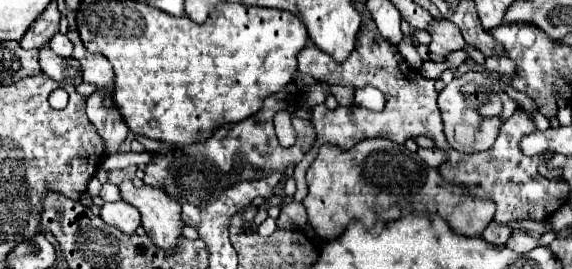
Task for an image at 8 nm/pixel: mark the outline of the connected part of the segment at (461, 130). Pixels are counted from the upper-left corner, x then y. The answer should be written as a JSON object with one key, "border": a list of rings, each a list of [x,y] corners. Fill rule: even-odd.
{"border":[[[469,71],[465,73],[463,77],[457,77],[453,79],[449,85],[445,85],[445,89],[439,93],[439,109],[441,109],[441,115],[443,115],[443,123],[445,123],[445,135],[447,135],[447,141],[453,149],[457,151],[463,151],[463,153],[477,153],[477,151],[485,151],[489,149],[497,135],[499,135],[499,129],[501,129],[501,123],[505,119],[509,119],[509,115],[513,115],[513,111],[517,109],[517,103],[505,95],[495,83],[493,83],[493,95],[499,95],[501,103],[503,103],[503,111],[501,115],[497,117],[483,117],[479,115],[479,105],[483,105],[487,101],[487,93],[471,93],[471,95],[463,95],[461,93],[461,87],[465,83],[481,83],[481,85],[487,85],[487,83],[493,83],[489,77],[485,77],[483,73],[477,73],[477,71]]]}

